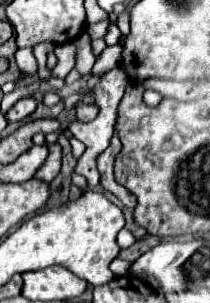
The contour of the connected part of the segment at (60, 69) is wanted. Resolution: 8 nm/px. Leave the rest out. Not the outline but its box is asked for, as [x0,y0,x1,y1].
[52,42,76,79]

